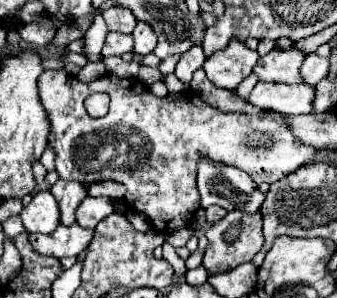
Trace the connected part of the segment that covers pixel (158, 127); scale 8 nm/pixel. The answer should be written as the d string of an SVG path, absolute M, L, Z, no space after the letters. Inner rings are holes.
M48 69L48 71L44 71L44 73L40 75L40 79L38 79L38 89L40 89L40 101L42 101L44 111L46 111L46 115L48 115L48 121L50 121L48 147L52 147L54 153L56 153L56 171L58 171L60 179L62 179L62 181L78 181L78 183L94 183L94 181L110 179L110 181L116 181L116 183L126 185L126 203L128 203L128 207L134 209L134 211L144 213L144 215L152 221L152 227L154 227L156 231L160 231L160 233L172 233L172 231L176 231L176 229L182 229L182 227L190 225L190 221L192 221L192 217L194 217L194 211L198 209L198 201L200 201L200 195L198 195L198 189L196 189L196 159L198 159L200 155L206 155L206 157L210 157L210 159L216 161L216 163L228 163L228 165L240 167L242 171L246 171L246 173L254 179L256 185L260 185L260 183L274 183L274 181L286 177L288 173L296 171L300 165L310 163L312 157L316 155L316 149L314 149L314 147L306 147L306 145L298 143L298 141L294 139L294 135L290 135L290 131L286 131L286 127L282 127L280 123L270 123L270 119L254 119L254 117L240 115L240 113L222 113L222 111L218 113L218 111L214 111L214 107L210 107L208 103L202 103L202 99L200 99L198 95L194 95L194 91L174 93L174 95L168 95L168 97L160 99L160 97L154 97L154 95L148 91L148 87L146 87L140 79L120 79L120 77L116 77L116 75L102 75L100 79L96 79L96 81L92 81L92 83L86 85L86 83L78 81L76 77L68 75L64 69L56 69L56 71ZM98 91L110 95L110 111L108 111L106 117L94 119L94 117L90 117L90 115L86 113L86 109L84 109L84 99L86 99L88 95L92 95L92 93L98 93Z

